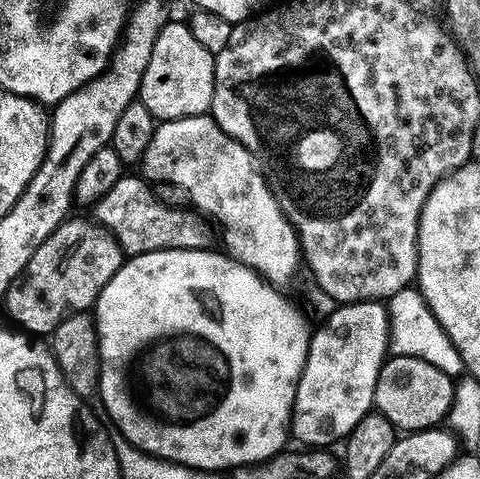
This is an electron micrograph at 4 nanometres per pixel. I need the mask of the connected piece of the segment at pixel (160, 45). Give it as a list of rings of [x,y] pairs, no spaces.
[[[169,20],[158,27],[156,34],[159,35],[151,46],[151,55],[145,58],[147,67],[139,85],[138,101],[157,120],[206,115],[215,91],[215,55],[193,36],[186,21]]]

